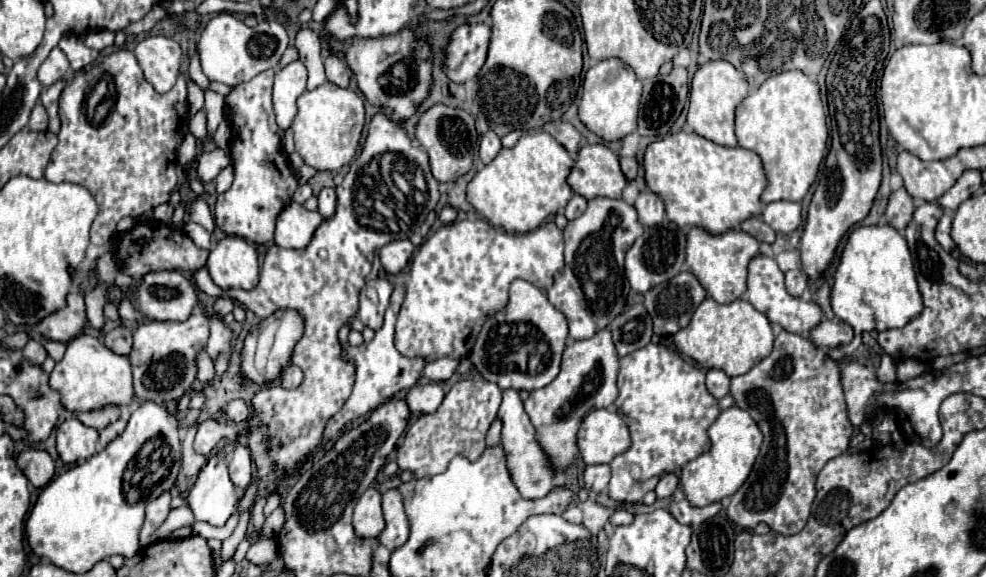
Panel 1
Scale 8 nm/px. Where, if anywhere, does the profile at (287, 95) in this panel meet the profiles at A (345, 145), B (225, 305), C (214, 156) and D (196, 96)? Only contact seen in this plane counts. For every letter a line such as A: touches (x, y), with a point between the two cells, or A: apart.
A: touches (297, 107)
B: apart
C: apart
D: apart

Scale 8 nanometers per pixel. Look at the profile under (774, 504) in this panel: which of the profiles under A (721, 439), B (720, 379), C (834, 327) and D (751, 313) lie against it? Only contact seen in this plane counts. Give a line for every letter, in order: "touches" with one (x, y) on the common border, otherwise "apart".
A: touches (759, 448)
B: touches (729, 385)
C: touches (816, 344)
D: touches (760, 361)

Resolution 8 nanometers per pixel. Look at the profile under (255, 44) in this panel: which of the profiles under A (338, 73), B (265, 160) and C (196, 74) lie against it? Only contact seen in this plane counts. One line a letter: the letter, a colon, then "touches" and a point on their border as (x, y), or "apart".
A: apart
B: touches (254, 76)
C: touches (201, 67)

